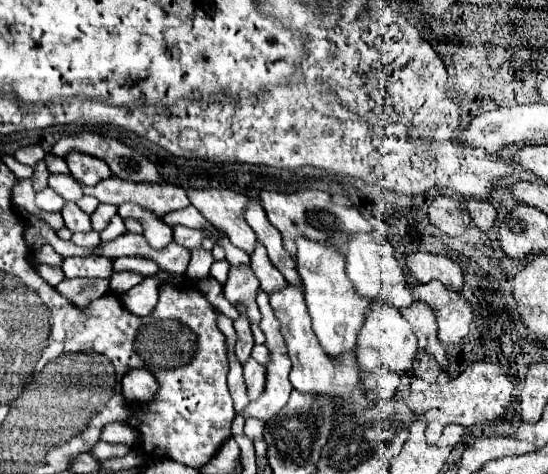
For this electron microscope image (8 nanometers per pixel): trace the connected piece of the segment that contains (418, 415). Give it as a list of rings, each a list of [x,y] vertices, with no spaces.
[[[486,361],[472,363],[456,379],[452,379],[444,385],[426,383],[422,379],[411,379],[407,375],[402,375],[400,380],[398,393],[394,395],[394,399],[403,400],[402,395],[408,397],[412,393],[412,401],[408,401],[408,409],[412,411],[414,419],[422,419],[426,423],[428,443],[436,443],[442,427],[448,425],[448,423],[470,427],[470,425],[486,423],[486,421],[500,417],[506,411],[506,407],[512,399],[512,389],[514,389],[512,383],[508,381],[506,373],[500,367],[486,363]]]

